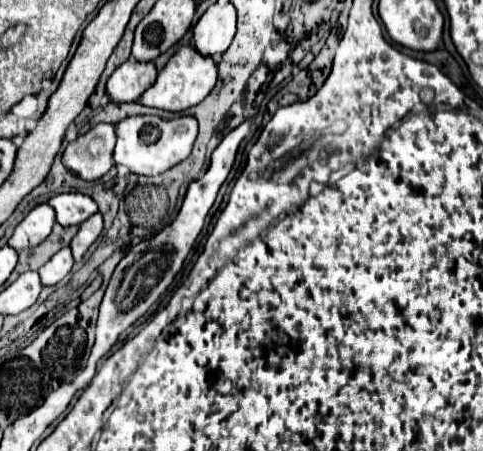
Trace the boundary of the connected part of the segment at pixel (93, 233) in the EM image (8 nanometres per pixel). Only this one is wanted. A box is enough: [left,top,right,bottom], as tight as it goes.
[71,214,103,262]

